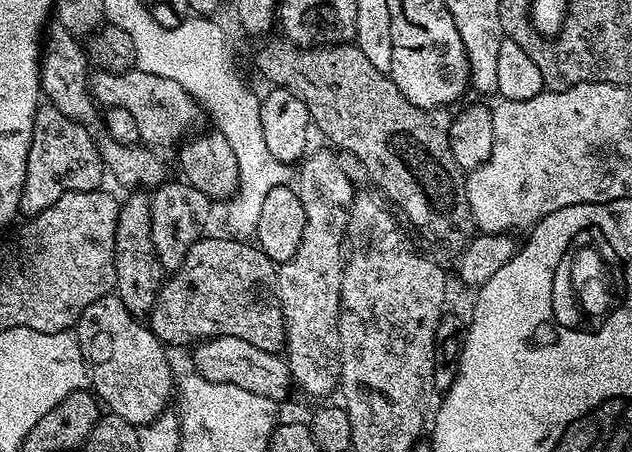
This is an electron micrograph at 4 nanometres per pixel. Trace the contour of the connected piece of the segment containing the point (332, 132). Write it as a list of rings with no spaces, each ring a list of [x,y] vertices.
[[[271,39],[256,49],[256,69],[271,85],[283,87],[305,101],[314,130],[319,130],[332,143],[328,143],[332,148],[348,151],[367,170],[368,177],[380,187],[382,198],[403,210],[402,218],[411,222],[412,229],[436,251],[436,256],[444,255],[451,260],[460,256],[476,226],[467,208],[465,171],[459,167],[450,148],[452,112],[439,107],[418,107],[405,101],[390,74],[375,68],[354,42],[306,48],[279,39]]]

